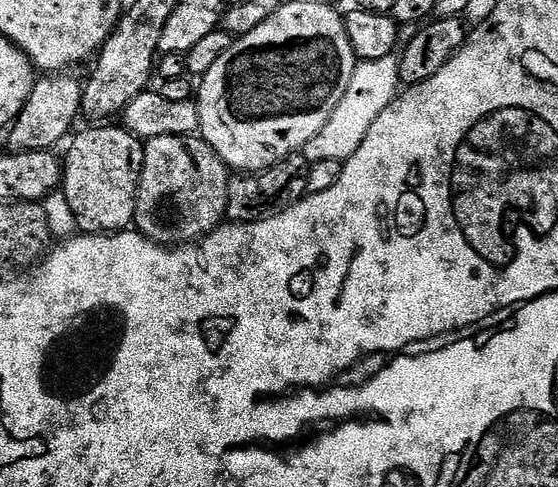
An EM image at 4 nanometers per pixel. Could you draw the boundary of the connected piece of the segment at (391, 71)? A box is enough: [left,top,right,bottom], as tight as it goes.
[305,54,400,164]

